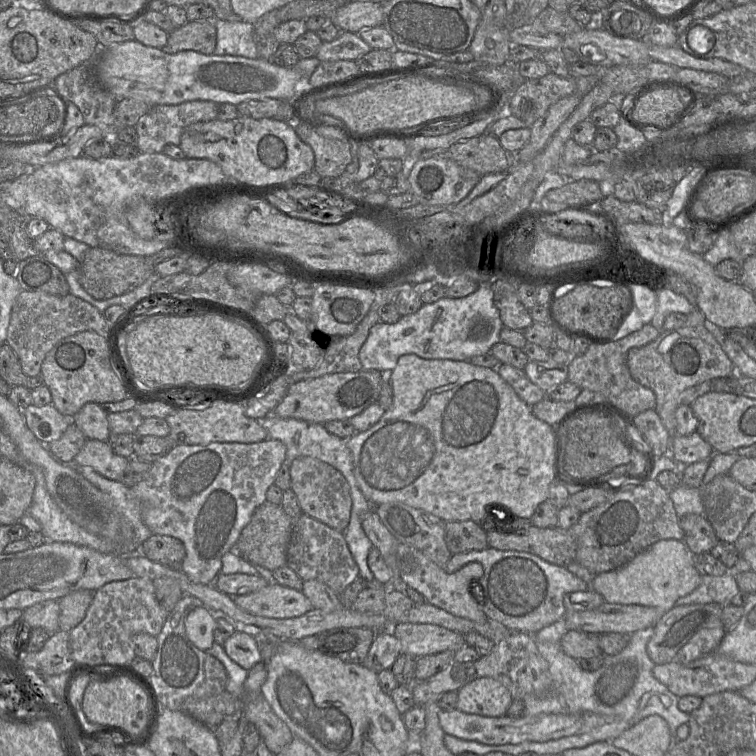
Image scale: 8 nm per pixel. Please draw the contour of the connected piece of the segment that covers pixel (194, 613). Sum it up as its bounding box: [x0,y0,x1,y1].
[185,606,216,651]

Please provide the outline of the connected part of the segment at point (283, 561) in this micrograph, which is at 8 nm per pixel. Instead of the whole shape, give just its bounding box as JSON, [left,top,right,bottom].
[236,501,295,571]

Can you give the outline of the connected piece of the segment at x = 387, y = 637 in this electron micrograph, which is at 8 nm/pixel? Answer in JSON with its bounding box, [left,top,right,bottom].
[363,631,400,673]

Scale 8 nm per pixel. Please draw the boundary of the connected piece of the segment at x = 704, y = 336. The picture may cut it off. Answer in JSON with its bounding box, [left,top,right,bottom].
[627,308,736,438]

